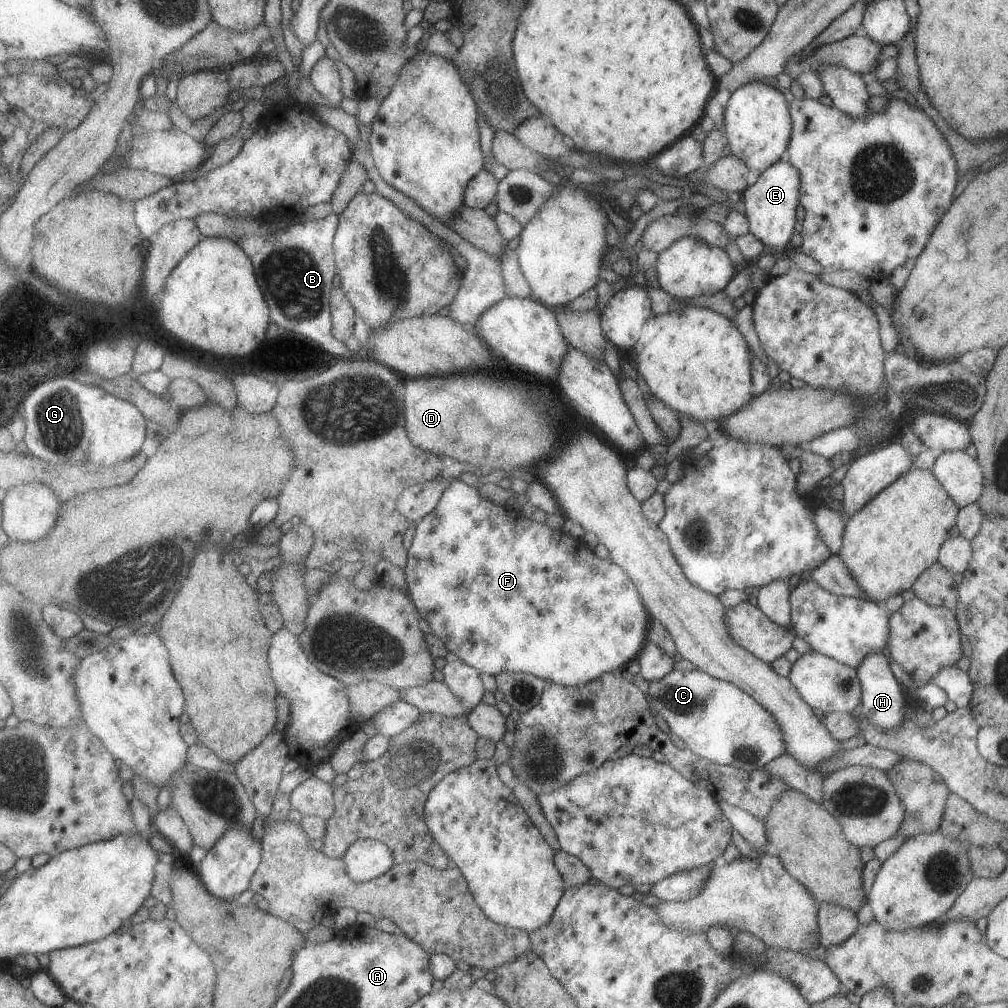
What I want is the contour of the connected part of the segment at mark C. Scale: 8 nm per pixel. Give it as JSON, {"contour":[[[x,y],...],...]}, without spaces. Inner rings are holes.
{"contour":[[[671,669],[666,675],[654,681],[647,681],[647,699],[658,719],[664,720],[669,731],[683,740],[693,754],[716,762],[731,765],[739,770],[752,771],[761,769],[771,759],[785,753],[785,741],[777,721],[737,685],[710,677],[699,669],[681,671]]]}

